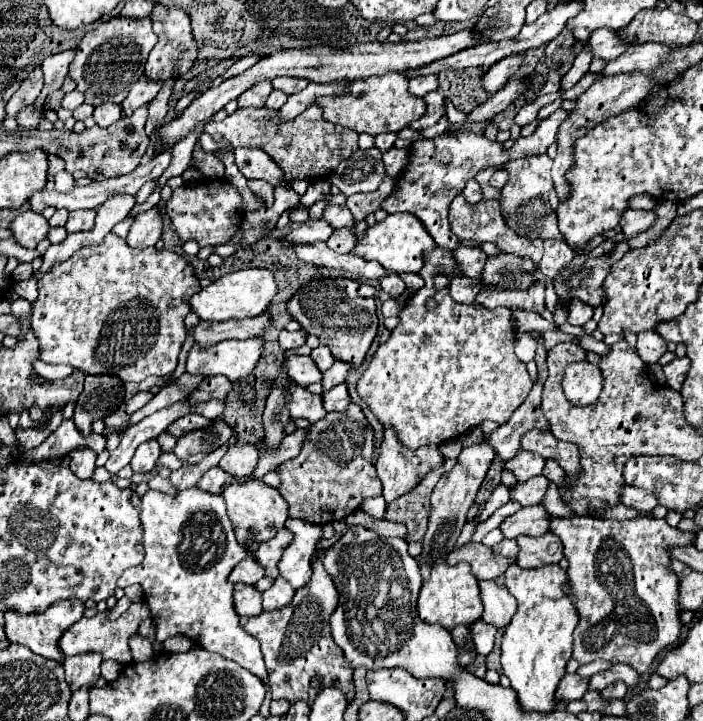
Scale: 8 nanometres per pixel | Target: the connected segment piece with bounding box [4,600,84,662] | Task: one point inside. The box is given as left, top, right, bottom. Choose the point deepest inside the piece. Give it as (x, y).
(40, 632)

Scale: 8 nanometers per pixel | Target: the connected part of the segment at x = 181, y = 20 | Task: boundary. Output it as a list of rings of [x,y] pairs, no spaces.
[[[154,6],[154,12],[150,14],[154,34],[158,36],[158,44],[152,48],[148,62],[146,62],[146,76],[150,80],[168,80],[178,78],[180,74],[188,72],[190,66],[196,60],[196,42],[190,34],[190,16],[182,8],[162,8]]]

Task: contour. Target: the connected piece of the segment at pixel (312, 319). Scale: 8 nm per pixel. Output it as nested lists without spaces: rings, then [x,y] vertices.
[[[324,278],[308,282],[290,302],[290,314],[306,334],[314,334],[322,346],[328,346],[336,360],[360,366],[378,332],[378,316],[374,298],[358,296],[358,282],[348,278]]]

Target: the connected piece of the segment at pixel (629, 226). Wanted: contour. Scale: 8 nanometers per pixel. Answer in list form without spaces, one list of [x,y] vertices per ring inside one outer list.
[[[628,208],[620,220],[622,226],[622,234],[624,234],[624,242],[628,242],[632,236],[646,232],[646,228],[650,228],[656,222],[656,212],[654,210],[632,210]]]

